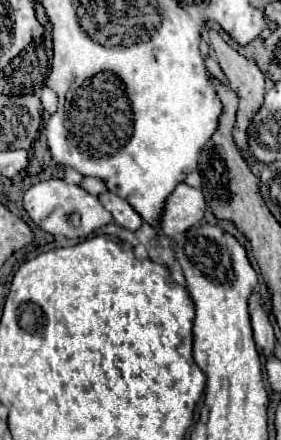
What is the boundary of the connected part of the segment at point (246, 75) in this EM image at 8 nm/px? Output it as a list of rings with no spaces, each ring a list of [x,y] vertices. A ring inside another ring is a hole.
[[[208,29],[208,37],[210,37],[210,45],[212,45],[212,49],[214,49],[216,57],[218,57],[218,63],[220,63],[220,67],[222,67],[222,71],[224,71],[224,75],[226,75],[230,87],[232,87],[232,89],[238,93],[238,97],[240,97],[240,105],[238,105],[238,113],[236,113],[236,123],[234,123],[232,135],[234,135],[236,145],[238,145],[242,151],[248,151],[246,129],[248,129],[248,125],[250,125],[252,115],[260,109],[260,105],[262,105],[262,101],[264,101],[264,75],[262,75],[262,71],[258,69],[258,65],[256,65],[254,59],[248,59],[248,57],[240,55],[236,49],[232,49],[232,47],[222,39],[222,35],[220,35],[218,31]]]

